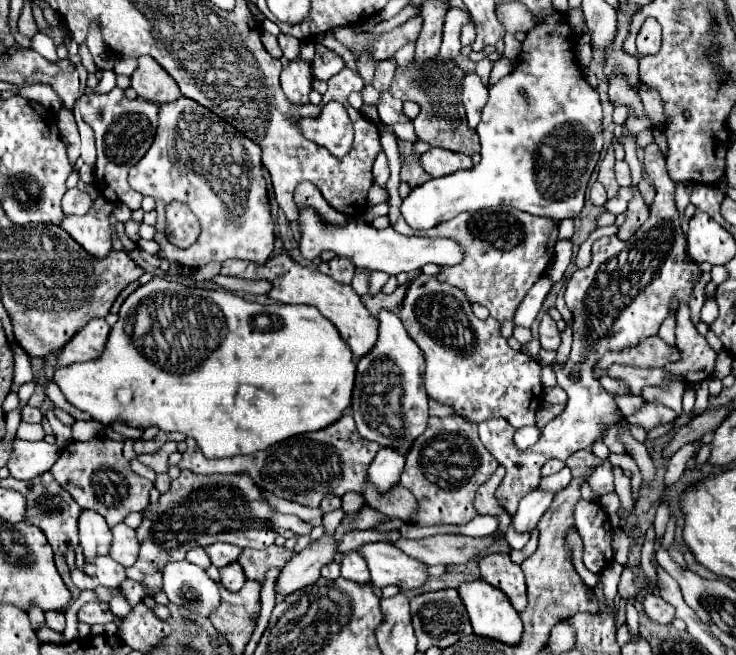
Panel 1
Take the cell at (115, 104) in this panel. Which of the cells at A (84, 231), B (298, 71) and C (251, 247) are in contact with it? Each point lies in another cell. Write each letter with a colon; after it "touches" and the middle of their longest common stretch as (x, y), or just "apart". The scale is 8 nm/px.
A: touches (107, 199)
B: apart
C: touches (143, 156)

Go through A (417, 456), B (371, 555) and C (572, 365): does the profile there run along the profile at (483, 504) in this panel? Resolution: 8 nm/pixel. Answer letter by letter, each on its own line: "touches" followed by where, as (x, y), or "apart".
A: touches (479, 487)
B: apart
C: touches (504, 475)

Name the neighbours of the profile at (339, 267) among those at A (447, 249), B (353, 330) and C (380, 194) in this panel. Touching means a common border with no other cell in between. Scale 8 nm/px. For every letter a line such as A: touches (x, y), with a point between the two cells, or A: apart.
A: touches (349, 261)
B: touches (331, 277)
C: apart

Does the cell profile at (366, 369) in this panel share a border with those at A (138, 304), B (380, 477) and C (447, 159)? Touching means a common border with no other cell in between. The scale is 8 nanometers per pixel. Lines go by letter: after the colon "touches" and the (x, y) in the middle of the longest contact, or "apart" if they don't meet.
A: touches (353, 385)
B: touches (394, 450)
C: apart

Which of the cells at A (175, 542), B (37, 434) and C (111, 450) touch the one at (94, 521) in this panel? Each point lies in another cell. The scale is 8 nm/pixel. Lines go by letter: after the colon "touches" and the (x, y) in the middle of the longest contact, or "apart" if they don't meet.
A: apart
B: apart
C: touches (99, 514)

